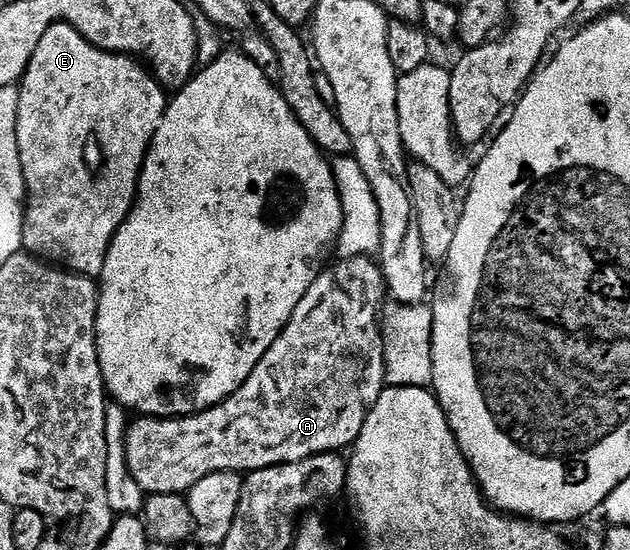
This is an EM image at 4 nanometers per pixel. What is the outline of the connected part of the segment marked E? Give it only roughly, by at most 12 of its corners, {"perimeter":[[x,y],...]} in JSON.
{"perimeter":[[74,25],[19,82],[24,252],[100,278],[166,90]]}

